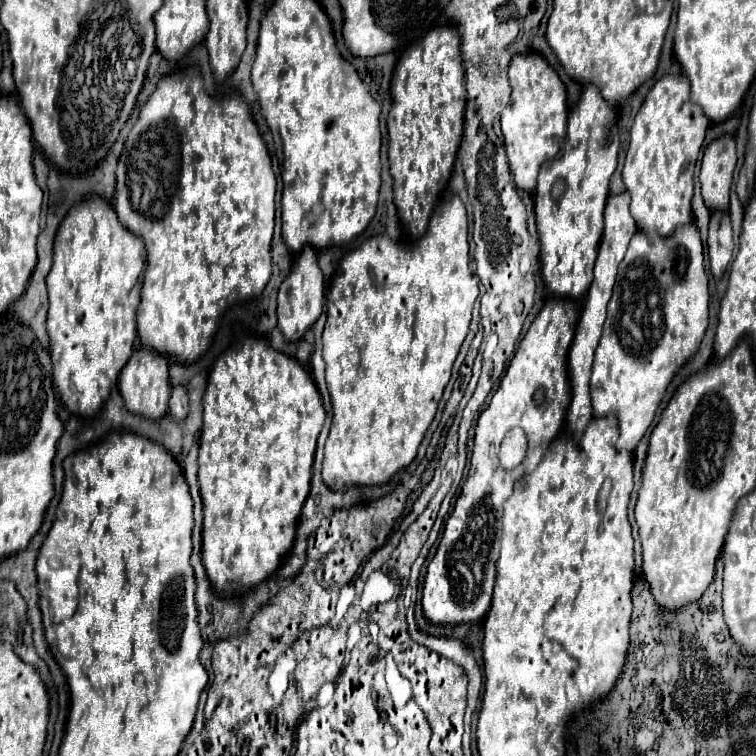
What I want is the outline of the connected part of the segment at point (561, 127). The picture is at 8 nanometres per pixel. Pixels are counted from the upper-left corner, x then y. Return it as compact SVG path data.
M536 52L514 56L508 78L512 86L512 96L500 116L508 166L516 186L526 192L534 192L536 176L542 162L550 160L550 156L558 152L558 144L562 144L562 136L566 136L566 88L556 70L550 68L548 62Z

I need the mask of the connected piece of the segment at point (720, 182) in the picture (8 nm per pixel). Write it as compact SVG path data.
M720 136L704 150L700 182L702 198L708 210L728 210L732 172L736 166L736 144L732 136Z

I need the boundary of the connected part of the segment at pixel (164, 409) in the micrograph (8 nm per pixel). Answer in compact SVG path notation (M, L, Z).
M148 348L134 350L120 374L118 386L124 398L124 404L132 414L140 414L152 420L160 420L168 414L168 398L170 398L172 386L168 382L168 360L164 356L158 356Z

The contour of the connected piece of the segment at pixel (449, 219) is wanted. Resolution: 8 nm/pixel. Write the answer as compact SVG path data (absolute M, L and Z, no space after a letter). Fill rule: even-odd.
M452 196L444 202L440 202L430 218L430 226L426 234L418 240L418 244L400 244L390 240L386 234L379 234L365 241L360 247L345 255L340 262L330 292L326 296L326 326L322 332L322 352L326 360L326 384L332 398L332 428L326 440L324 448L324 466L322 466L322 480L332 490L342 490L350 486L382 486L392 480L392 476L412 464L412 460L418 454L420 442L424 440L424 434L430 426L430 422L436 416L438 402L442 398L442 392L450 380L452 364L458 356L458 350L466 338L470 320L472 320L472 308L478 298L478 278L470 270L470 252L468 252L468 222L466 222L466 208L458 196Z

